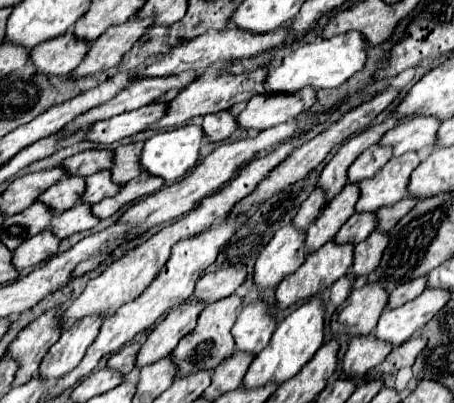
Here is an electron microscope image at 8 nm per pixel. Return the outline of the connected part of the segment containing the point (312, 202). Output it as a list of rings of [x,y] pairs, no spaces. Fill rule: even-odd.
[[[315,187],[313,193],[307,197],[307,201],[301,205],[299,213],[295,215],[293,225],[299,227],[299,229],[307,229],[309,223],[311,223],[311,221],[317,217],[317,213],[323,209],[325,201],[327,201],[327,193],[321,191],[319,187]]]

